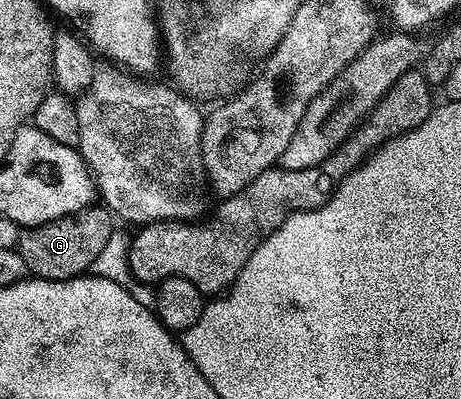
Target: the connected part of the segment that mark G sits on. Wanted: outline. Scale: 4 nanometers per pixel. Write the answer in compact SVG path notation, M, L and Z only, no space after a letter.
M91 206L79 212L56 218L52 222L22 228L17 252L24 258L26 271L40 280L70 280L89 273L99 263L108 246L108 238L116 230L116 220L109 208Z

